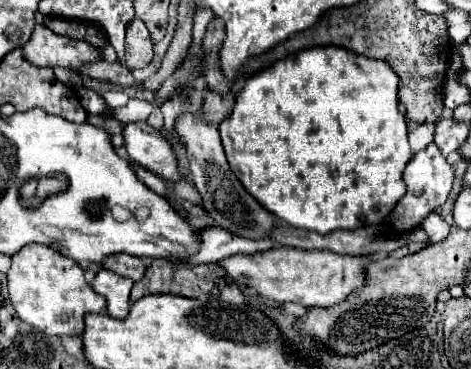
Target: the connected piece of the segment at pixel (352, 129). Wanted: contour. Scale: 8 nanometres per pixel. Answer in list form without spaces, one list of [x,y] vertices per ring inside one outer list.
[[[332,45],[304,49],[250,75],[236,95],[232,115],[218,129],[230,169],[244,189],[292,227],[318,233],[374,223],[380,227],[406,193],[402,173],[412,151],[406,137],[406,119],[398,111],[398,75],[388,61],[362,57]]]

